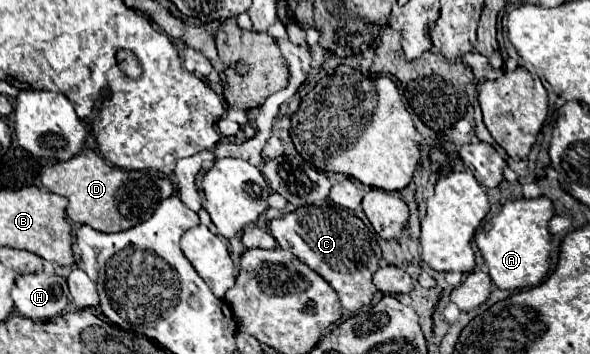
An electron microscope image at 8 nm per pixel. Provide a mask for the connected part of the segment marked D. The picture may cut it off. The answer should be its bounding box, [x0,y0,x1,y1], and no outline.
[41,150,173,232]

